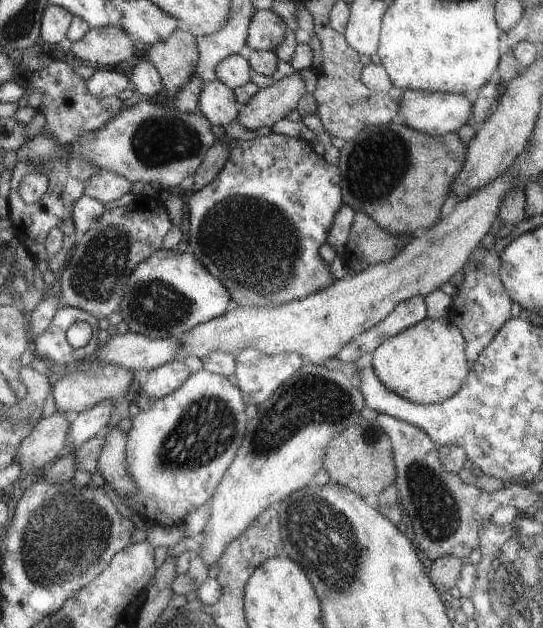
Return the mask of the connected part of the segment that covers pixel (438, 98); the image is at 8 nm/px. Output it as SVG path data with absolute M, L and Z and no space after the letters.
M408 89L403 94L395 93L400 106L399 115L403 118L403 124L423 130L425 134L449 134L457 133L459 128L467 124L472 116L472 97L457 93L428 93Z

